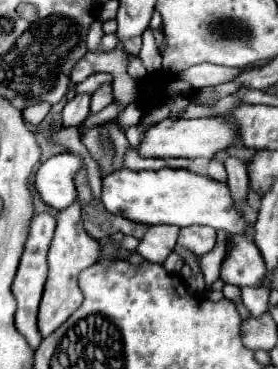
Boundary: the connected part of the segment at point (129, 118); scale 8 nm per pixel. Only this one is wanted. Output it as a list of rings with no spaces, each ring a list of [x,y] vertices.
[[[133,102],[133,104],[129,104],[129,106],[123,110],[123,114],[117,118],[117,122],[119,122],[121,126],[133,126],[133,124],[139,122],[139,114],[143,114],[143,112],[141,112],[141,106]]]

